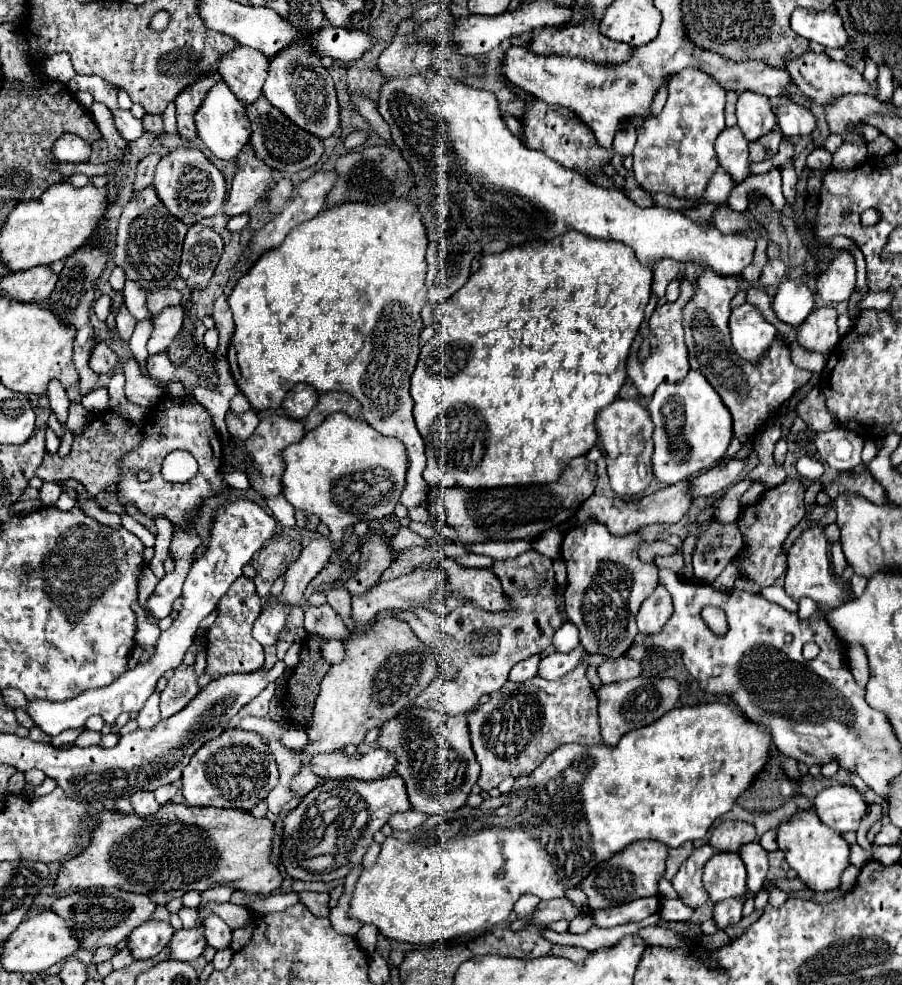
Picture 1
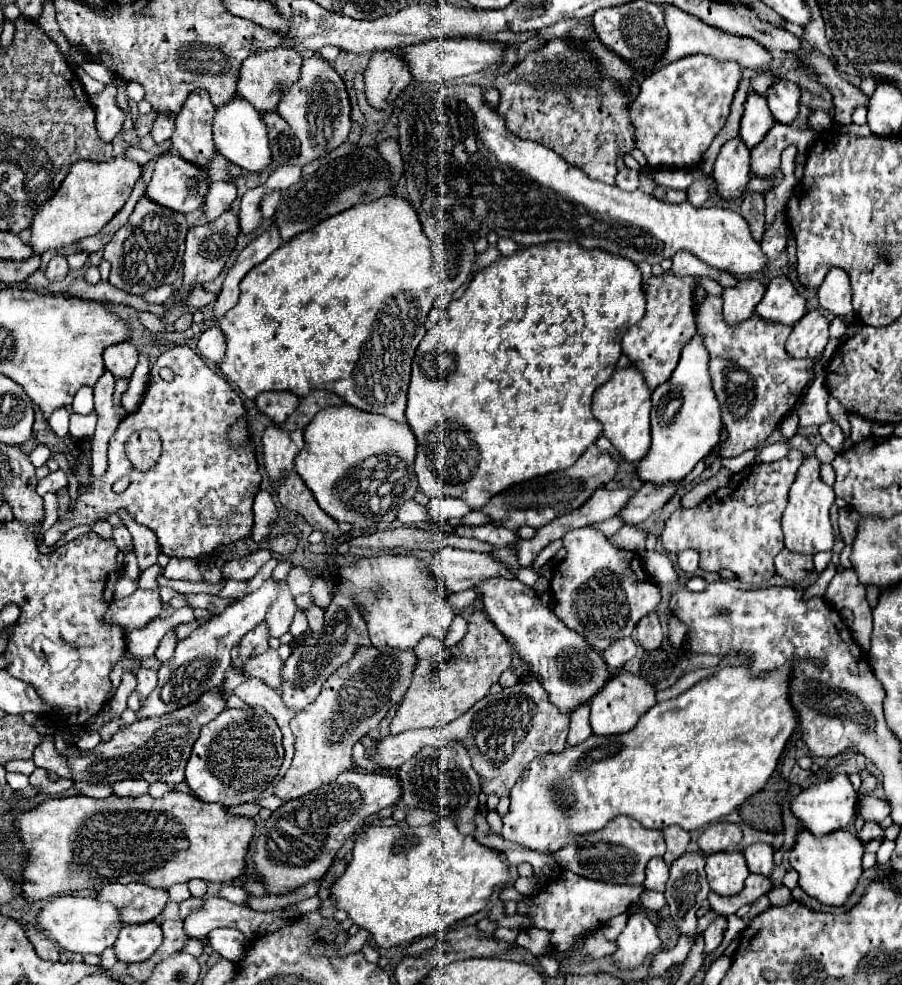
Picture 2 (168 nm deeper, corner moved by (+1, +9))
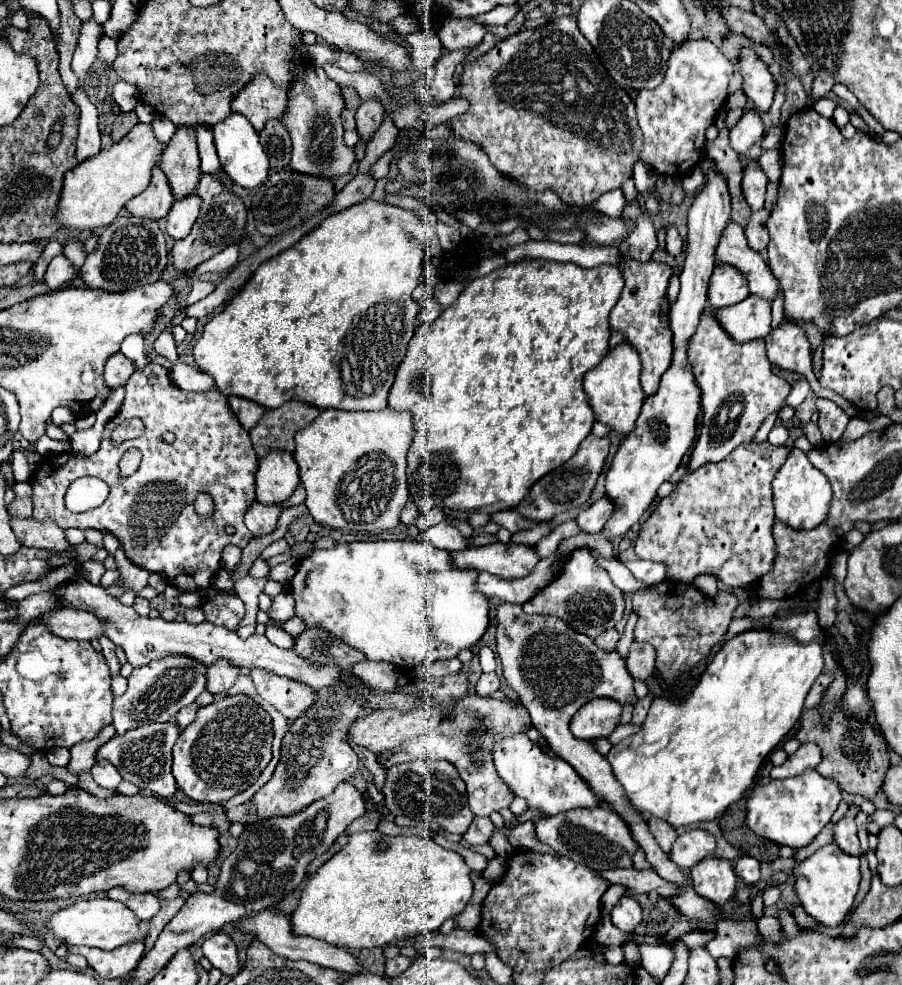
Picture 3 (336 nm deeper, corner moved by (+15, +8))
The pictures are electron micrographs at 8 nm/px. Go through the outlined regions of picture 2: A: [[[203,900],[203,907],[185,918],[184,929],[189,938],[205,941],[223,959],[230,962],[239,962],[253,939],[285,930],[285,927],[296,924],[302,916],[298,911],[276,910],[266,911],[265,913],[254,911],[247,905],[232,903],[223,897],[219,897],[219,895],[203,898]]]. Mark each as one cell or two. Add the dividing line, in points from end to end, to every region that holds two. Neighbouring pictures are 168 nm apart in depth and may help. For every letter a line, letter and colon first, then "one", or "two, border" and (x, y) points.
A: two, border (205, 941), (206, 936), (214, 928), (225, 926), (237, 928), (250, 941)

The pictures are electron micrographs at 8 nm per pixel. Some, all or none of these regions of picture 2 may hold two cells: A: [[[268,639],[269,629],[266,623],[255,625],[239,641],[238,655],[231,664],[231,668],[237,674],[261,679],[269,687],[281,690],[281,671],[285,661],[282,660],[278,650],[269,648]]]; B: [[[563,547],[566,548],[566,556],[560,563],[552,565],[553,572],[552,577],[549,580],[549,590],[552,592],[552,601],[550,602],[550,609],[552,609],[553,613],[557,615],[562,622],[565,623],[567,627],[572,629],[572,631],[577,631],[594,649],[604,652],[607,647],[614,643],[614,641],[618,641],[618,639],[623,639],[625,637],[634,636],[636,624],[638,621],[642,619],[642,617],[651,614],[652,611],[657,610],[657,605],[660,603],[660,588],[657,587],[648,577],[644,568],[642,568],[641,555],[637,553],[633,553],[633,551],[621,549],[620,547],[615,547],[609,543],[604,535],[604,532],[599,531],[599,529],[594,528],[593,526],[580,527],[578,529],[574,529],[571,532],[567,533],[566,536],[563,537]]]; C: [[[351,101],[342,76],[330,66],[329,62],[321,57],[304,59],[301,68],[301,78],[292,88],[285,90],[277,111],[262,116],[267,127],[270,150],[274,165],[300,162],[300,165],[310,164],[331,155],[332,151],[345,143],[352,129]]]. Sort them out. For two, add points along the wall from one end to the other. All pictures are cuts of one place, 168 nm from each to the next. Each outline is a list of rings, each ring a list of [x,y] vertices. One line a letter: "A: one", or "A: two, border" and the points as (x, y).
A: two, border (268, 648), (252, 657), (244, 665), (244, 671), (247, 675)
B: one
C: two, border (277, 111), (298, 139), (300, 144), (298, 160)

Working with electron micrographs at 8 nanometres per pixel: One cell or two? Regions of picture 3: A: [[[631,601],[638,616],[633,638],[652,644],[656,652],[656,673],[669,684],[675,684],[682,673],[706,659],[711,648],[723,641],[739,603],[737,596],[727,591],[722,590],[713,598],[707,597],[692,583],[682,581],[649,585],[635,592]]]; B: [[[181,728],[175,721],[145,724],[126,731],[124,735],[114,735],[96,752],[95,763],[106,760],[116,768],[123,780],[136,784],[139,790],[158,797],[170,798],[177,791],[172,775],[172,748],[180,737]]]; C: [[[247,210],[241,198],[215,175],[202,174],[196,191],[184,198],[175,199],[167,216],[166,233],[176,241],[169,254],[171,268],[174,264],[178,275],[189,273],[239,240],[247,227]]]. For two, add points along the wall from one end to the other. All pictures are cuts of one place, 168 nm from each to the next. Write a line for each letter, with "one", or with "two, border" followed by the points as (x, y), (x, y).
A: one
B: one
C: two, border (196, 191), (200, 197), (199, 215), (192, 224), (190, 231), (176, 241)

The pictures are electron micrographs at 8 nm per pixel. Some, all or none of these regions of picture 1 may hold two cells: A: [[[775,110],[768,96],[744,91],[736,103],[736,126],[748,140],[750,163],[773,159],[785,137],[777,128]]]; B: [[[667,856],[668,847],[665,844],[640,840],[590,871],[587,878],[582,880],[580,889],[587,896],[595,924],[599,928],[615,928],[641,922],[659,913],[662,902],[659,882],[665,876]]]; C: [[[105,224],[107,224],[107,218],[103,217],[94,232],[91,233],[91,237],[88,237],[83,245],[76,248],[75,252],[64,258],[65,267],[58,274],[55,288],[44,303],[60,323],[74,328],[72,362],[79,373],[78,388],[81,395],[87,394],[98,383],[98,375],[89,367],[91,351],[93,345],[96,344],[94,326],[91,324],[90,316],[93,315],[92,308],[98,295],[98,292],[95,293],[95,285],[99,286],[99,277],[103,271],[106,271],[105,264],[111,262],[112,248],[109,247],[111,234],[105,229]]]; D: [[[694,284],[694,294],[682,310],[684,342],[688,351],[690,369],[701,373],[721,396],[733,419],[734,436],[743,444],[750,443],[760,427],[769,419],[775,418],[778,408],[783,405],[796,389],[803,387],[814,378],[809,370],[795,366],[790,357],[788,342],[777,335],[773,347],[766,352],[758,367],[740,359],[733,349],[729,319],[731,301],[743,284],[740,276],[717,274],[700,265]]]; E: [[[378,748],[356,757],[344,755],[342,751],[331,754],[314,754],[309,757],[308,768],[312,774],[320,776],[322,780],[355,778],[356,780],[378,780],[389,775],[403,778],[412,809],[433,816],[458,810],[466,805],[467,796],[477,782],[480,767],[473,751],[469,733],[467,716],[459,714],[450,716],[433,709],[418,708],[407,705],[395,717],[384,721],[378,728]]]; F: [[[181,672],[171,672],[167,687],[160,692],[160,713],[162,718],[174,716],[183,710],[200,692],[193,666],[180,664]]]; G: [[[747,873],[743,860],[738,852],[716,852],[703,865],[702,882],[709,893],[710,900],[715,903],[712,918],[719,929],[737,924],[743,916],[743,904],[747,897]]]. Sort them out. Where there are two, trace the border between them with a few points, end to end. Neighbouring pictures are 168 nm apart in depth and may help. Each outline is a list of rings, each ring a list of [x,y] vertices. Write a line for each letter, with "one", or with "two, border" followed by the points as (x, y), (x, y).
A: two, border (776, 128), (762, 136), (748, 142)
B: two, border (659, 897), (642, 897), (617, 907), (610, 907), (607, 910), (591, 911)
C: one
D: one
E: two, border (378, 748), (382, 747), (394, 756), (396, 763), (393, 771), (395, 773)
F: one
G: two, border (746, 893), (728, 897), (715, 903)

